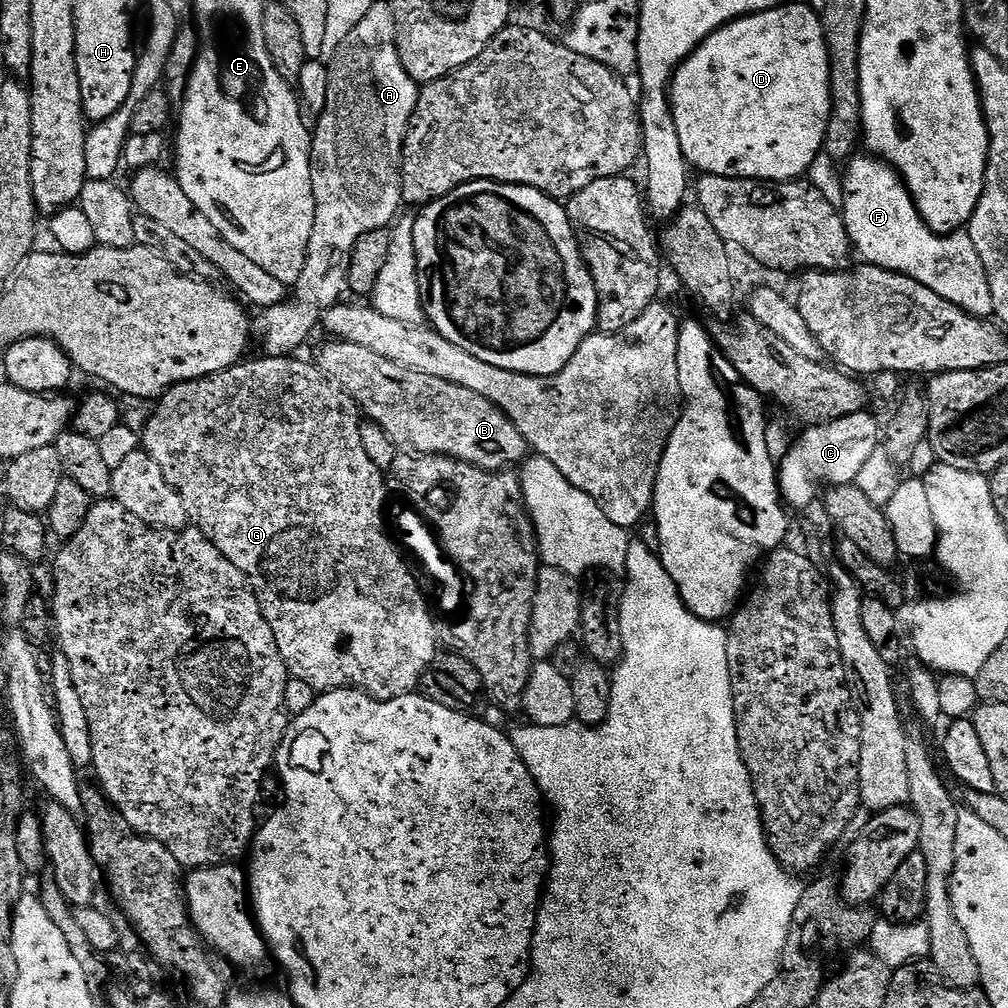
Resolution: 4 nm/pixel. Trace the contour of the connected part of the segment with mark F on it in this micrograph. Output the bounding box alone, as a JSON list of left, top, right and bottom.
[842,154,994,317]

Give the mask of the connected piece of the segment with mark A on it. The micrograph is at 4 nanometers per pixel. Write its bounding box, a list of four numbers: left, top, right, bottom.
[258,2,420,356]

